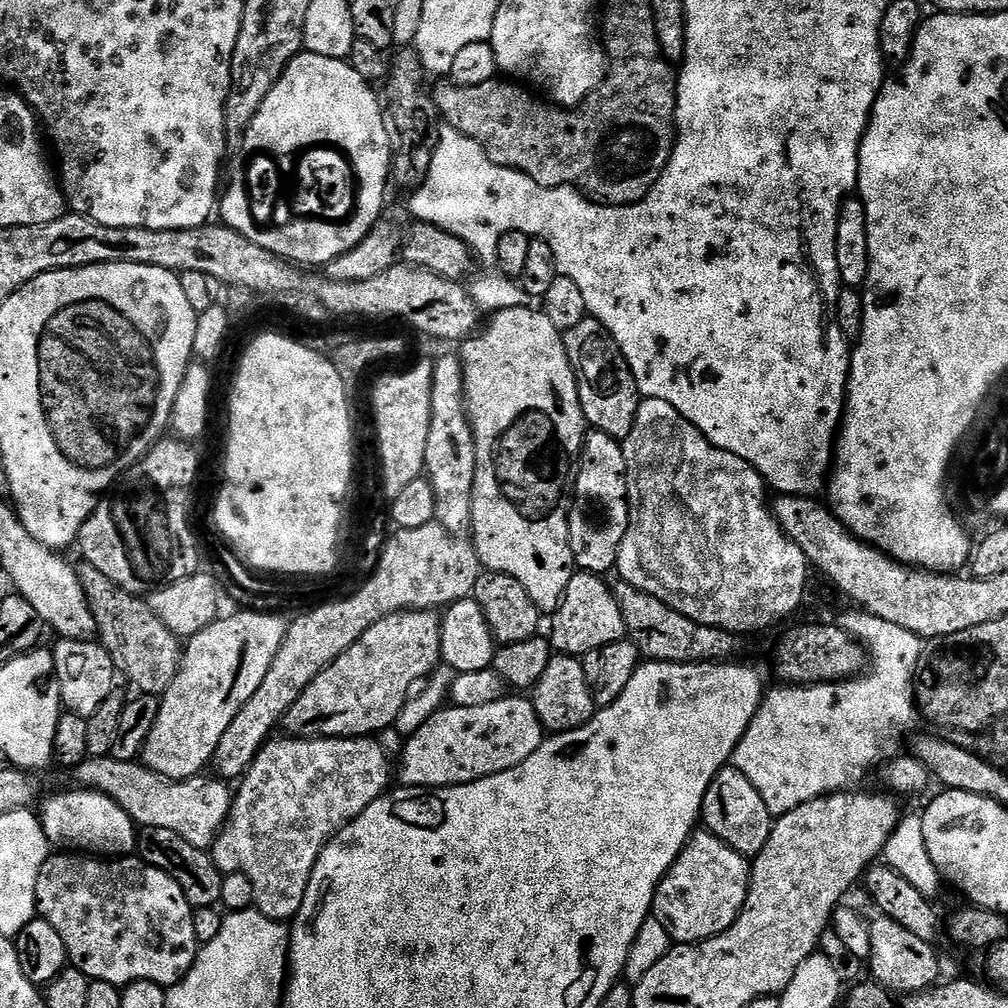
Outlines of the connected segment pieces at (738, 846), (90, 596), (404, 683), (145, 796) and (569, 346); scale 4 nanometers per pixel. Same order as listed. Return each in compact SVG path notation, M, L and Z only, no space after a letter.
M725 766L710 782L710 790L706 790L706 798L700 811L702 824L726 846L738 850L738 854L754 858L766 846L766 838L770 838L774 817L766 806L762 794L754 790L754 782L742 774L742 770Z
M84 562L79 565L80 585L94 614L96 636L110 654L117 673L136 687L135 691L159 697L174 682L180 669L181 641L150 610L147 599L119 588L102 570Z
M436 610L392 612L374 622L322 674L302 690L282 721L287 735L375 737L393 727L414 686L428 679L441 663L441 613Z
M111 755L83 760L74 769L74 776L79 787L101 792L118 802L133 824L140 828L174 830L174 834L186 838L190 846L201 850L211 849L232 809L233 789L223 779L211 780L208 774L192 776L189 780L165 780L162 774L150 770L142 762L119 760Z
M585 318L578 322L578 326L570 326L570 330L564 333L564 345L572 369L580 379L580 401L585 421L595 431L610 434L610 438L623 442L634 426L642 397L618 342L610 330L602 326L602 322Z

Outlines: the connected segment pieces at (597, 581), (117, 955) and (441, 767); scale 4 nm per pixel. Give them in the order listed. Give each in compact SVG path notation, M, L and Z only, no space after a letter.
M579 570L570 578L564 601L551 617L550 639L557 653L583 658L590 650L610 646L610 642L618 642L628 636L628 627L622 618L613 585L604 580L607 579L603 575Z
M91 854L49 855L48 861L45 862L38 874L36 910L39 919L50 922L50 926L54 926L54 930L58 930L58 935L62 938L62 942L66 942L69 965L82 970L82 974L86 974L89 980L101 980L117 986L127 986L136 981L145 980L150 983L171 986L178 983L192 969L196 961L198 943L196 944L196 920L192 917L194 909L186 898L182 886L178 886L178 882L174 882L174 878L170 878L170 874L150 866L145 860L141 860L135 855L121 856L119 858L97 858Z
M508 694L503 700L490 702L490 706L445 706L435 712L413 736L405 739L400 764L398 760L399 783L410 788L445 788L474 782L490 774L502 774L502 770L510 770L518 766L518 762L526 762L526 758L530 758L530 754L534 754L546 739L546 729L540 724L531 699L524 697L523 700L520 696L523 695Z

